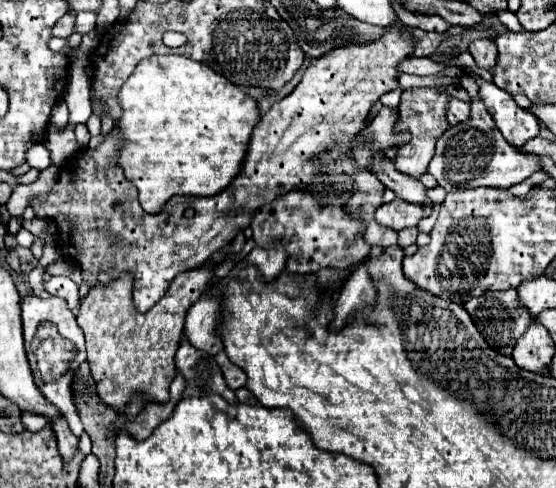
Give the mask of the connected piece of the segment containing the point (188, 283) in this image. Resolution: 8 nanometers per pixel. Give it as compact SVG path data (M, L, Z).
M208 262L200 268L188 270L180 276L180 280L174 280L166 292L166 296L154 304L148 312L136 312L134 302L132 302L132 274L122 272L120 278L110 280L110 284L96 284L90 288L90 292L82 298L80 302L80 312L78 312L78 324L86 336L86 354L88 354L88 364L90 372L96 380L98 394L102 402L108 402L110 406L116 406L116 410L122 410L128 404L128 398L132 398L132 390L144 390L148 394L148 400L152 402L168 402L170 394L170 382L176 376L176 364L174 364L174 354L176 346L180 344L182 330L184 330L184 318L188 308L206 292L212 276L214 276L216 264Z

